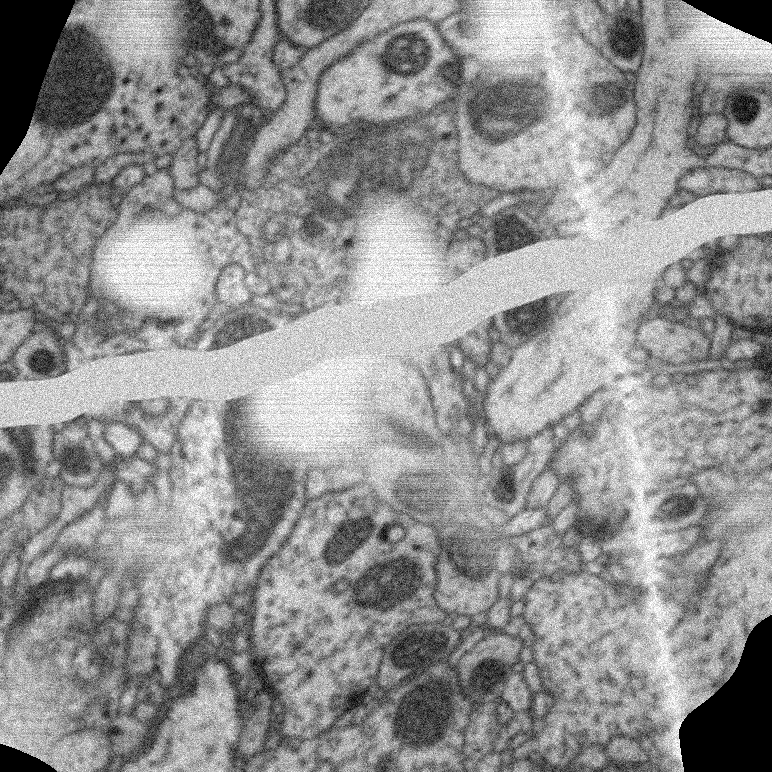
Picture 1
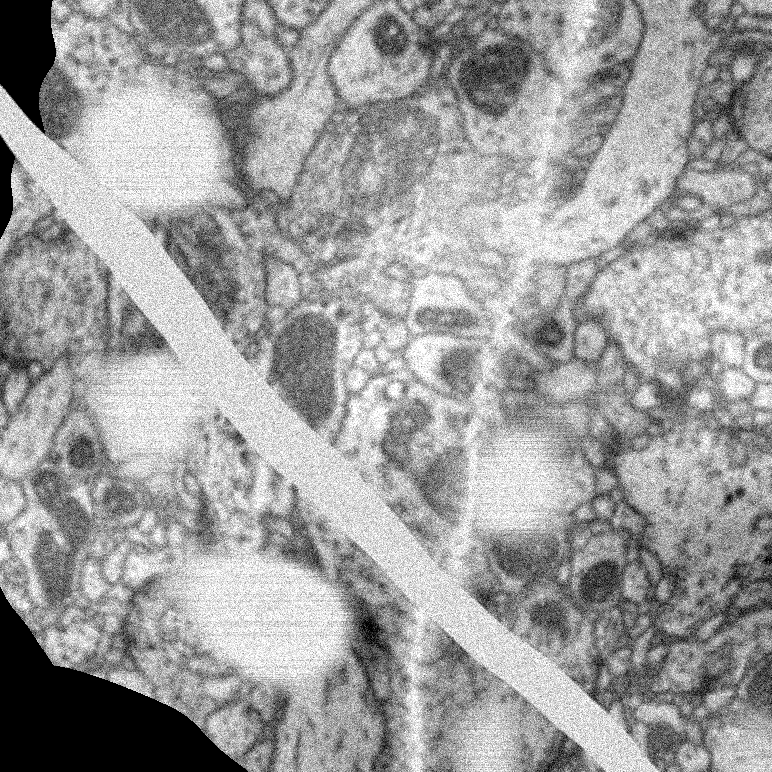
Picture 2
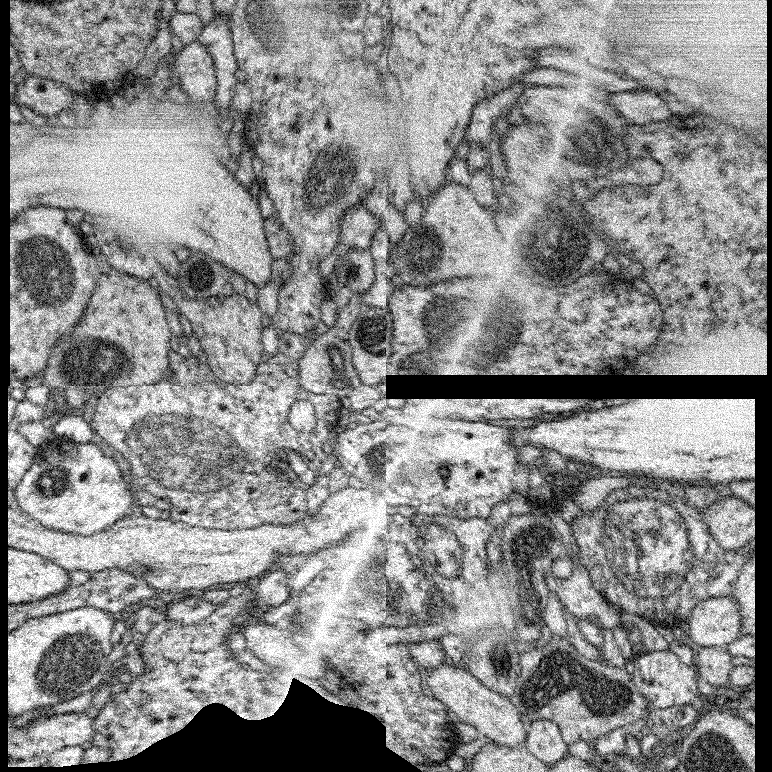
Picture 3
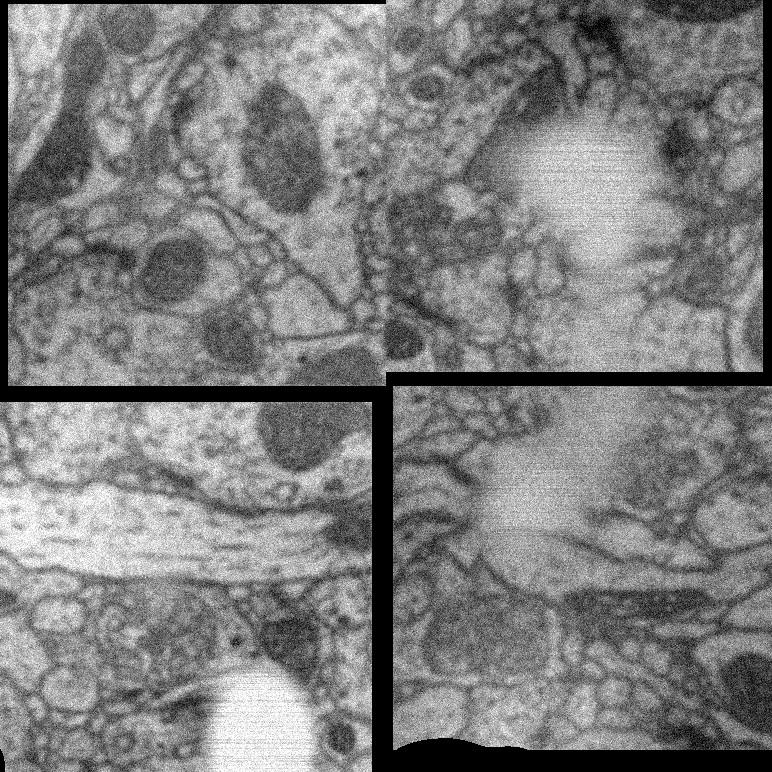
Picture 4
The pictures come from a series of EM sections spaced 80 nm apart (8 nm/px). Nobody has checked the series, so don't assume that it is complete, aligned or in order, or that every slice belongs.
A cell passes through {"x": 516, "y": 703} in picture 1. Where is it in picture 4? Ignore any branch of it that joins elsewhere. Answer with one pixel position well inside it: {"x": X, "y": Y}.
{"x": 207, "y": 225}

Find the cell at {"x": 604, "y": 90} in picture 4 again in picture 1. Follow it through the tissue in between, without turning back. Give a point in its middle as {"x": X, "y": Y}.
{"x": 672, "y": 343}

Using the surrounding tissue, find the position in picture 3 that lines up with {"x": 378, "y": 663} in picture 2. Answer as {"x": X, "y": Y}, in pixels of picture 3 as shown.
{"x": 652, "y": 363}

